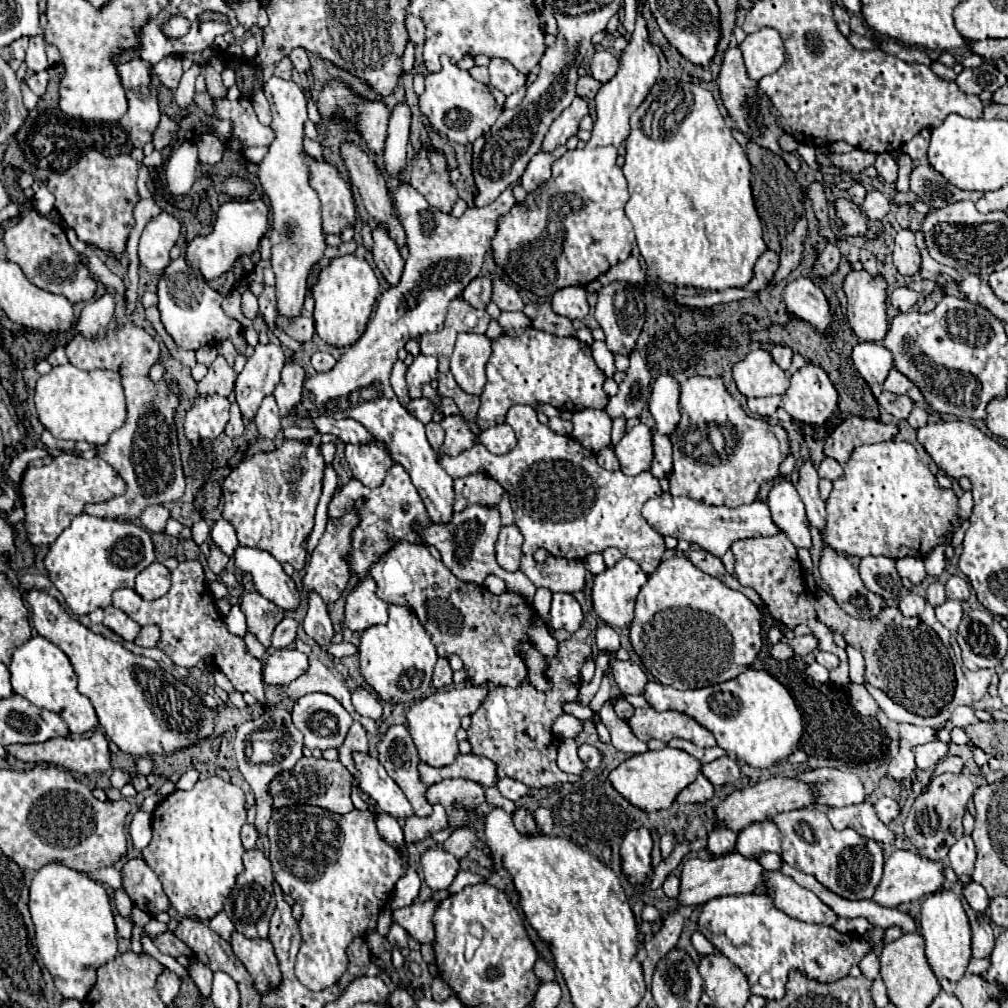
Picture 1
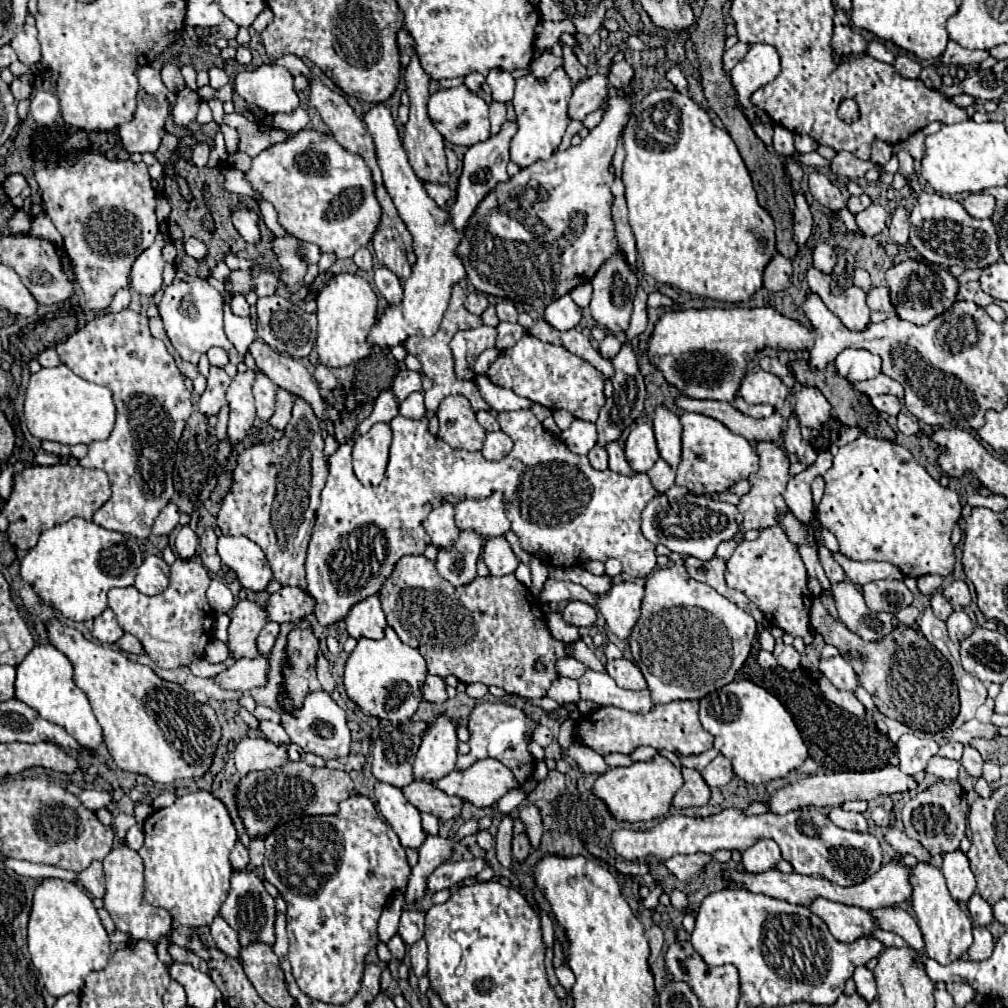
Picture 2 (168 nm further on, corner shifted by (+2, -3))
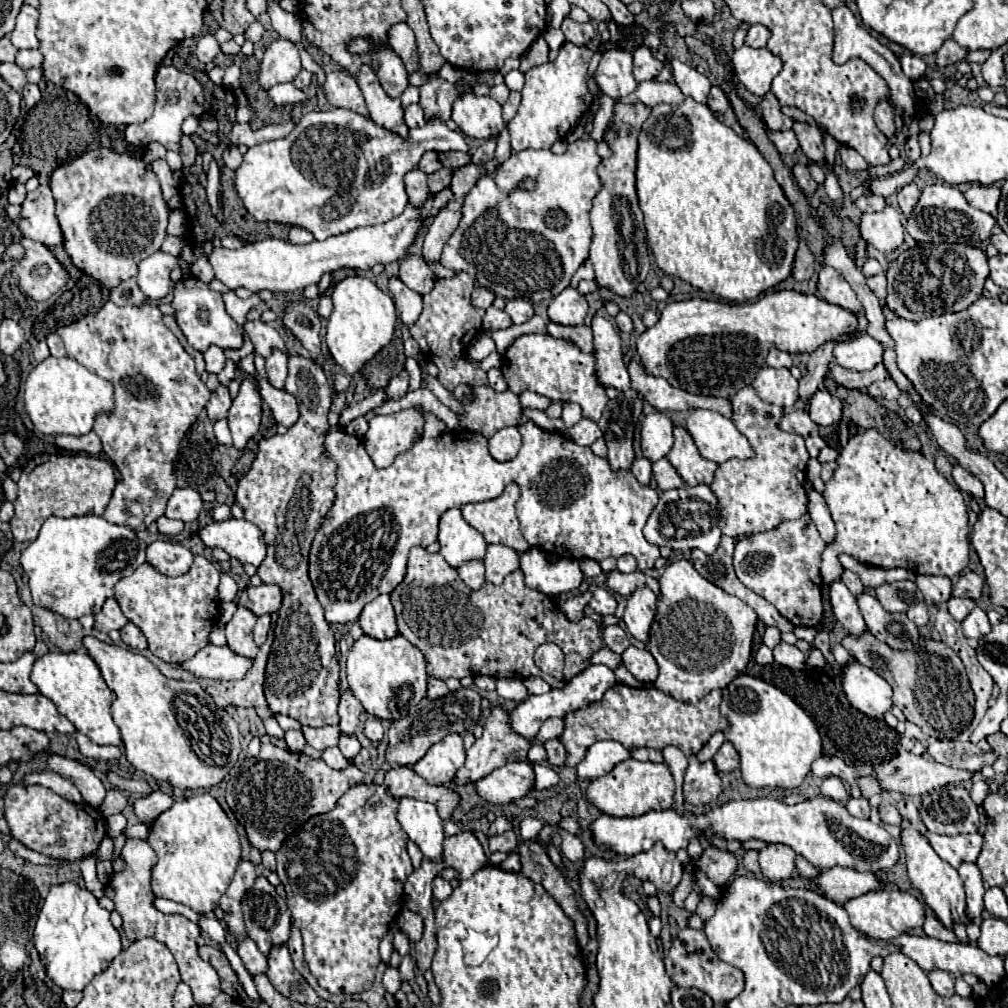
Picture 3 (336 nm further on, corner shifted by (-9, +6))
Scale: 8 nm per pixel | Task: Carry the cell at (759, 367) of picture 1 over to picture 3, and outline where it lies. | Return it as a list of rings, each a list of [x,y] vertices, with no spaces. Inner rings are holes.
[[[762,367],[752,383],[758,391],[760,399],[782,409],[790,409],[798,403],[798,381],[792,377],[788,369],[774,369]]]

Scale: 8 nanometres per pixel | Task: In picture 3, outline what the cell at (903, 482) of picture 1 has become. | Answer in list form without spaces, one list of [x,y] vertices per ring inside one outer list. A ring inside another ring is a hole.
[[[876,429],[862,431],[854,435],[838,457],[838,467],[832,479],[826,483],[824,499],[836,523],[836,537],[826,545],[822,553],[822,579],[832,583],[840,579],[842,565],[838,561],[840,553],[852,555],[858,563],[882,569],[904,567],[910,571],[924,569],[924,575],[946,575],[956,577],[968,565],[968,511],[964,497],[956,485],[952,485],[944,475],[940,475],[932,461],[922,453],[912,453],[898,449],[894,443],[884,439]]]

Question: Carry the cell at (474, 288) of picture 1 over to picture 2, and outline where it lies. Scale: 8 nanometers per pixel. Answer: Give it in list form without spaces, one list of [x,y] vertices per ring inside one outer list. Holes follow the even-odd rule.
[[[469,292],[467,298],[465,298],[465,308],[471,312],[471,314],[483,314],[483,310],[489,306],[487,302],[487,296],[483,292]]]

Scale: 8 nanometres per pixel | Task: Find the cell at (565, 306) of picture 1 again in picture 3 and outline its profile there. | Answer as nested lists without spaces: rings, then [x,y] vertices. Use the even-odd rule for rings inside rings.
[[[566,287],[548,305],[548,319],[560,325],[582,325],[588,313],[586,299],[572,287]]]

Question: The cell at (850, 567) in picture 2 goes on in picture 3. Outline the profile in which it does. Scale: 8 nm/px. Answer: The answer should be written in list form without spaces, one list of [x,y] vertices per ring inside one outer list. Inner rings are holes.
[[[810,489],[808,495],[808,515],[812,517],[814,525],[818,527],[818,533],[820,537],[830,543],[834,539],[834,521],[830,517],[830,511],[826,509],[826,501],[824,497],[816,491],[816,489]]]

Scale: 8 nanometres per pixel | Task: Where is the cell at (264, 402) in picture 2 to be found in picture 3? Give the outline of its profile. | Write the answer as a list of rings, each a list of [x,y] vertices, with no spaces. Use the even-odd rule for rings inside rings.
[[[272,349],[270,357],[266,359],[266,371],[268,371],[270,385],[276,389],[284,389],[284,381],[288,373],[288,355],[280,349]]]

